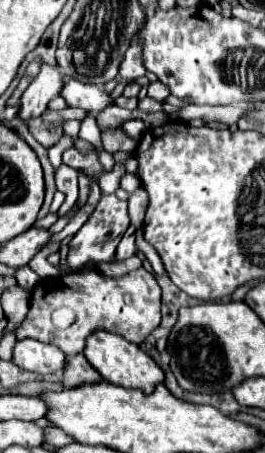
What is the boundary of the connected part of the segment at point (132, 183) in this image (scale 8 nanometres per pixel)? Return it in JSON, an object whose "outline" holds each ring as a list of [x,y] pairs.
{"outline":[[[124,173],[124,177],[120,179],[120,187],[132,195],[140,187],[140,179],[134,173]]]}

